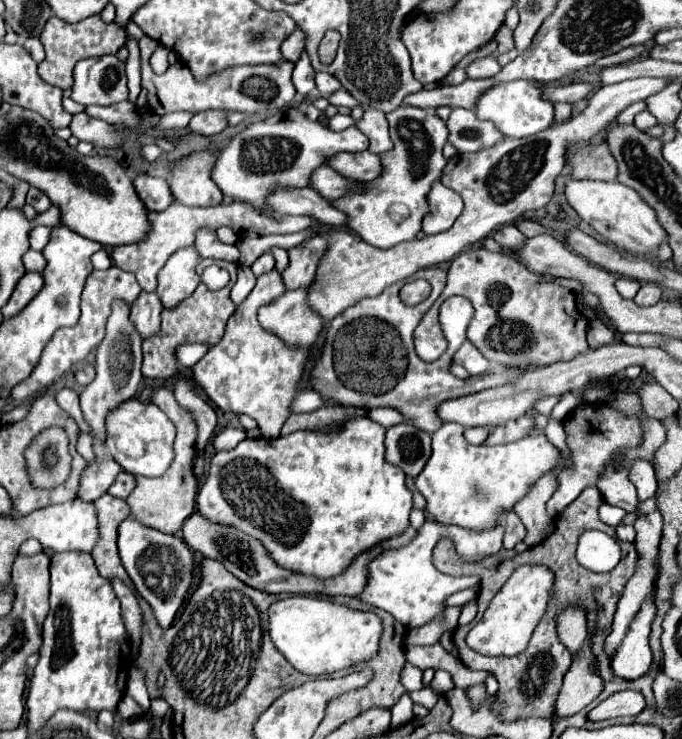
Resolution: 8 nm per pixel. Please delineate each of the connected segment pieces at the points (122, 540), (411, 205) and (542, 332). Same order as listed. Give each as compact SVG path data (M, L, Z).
M127 517L119 525L117 545L123 567L127 567L127 573L135 583L139 595L153 607L159 625L169 627L173 623L173 617L181 609L183 599L191 589L191 583L195 581L191 573L195 571L197 555L191 553L191 549L183 543L181 537L167 535L153 527L147 527L139 523L135 517Z
M397 107L395 111L387 113L387 121L389 121L389 131L391 131L391 141L395 143L393 151L383 157L383 167L387 167L387 171L383 173L383 179L375 179L375 183L367 183L367 191L363 191L363 195L345 195L343 199L335 199L335 207L343 207L343 211L347 211L347 215L351 215L351 223L347 223L347 227L351 227L351 231L355 231L355 235L359 235L365 243L377 247L377 249L389 249L395 243L401 241L411 241L415 239L415 235L419 233L419 223L423 221L423 215L427 215L427 191L431 189L431 183L441 179L443 175L443 145L447 143L447 127L445 121L439 119L437 115L419 109L419 107Z
M481 247L469 249L451 261L451 267L447 273L447 287L445 287L443 295L433 303L431 309L421 319L419 327L415 329L417 355L423 361L432 362L447 349L447 340L439 325L439 308L445 301L445 297L451 297L451 295L463 295L473 303L475 315L471 319L467 337L485 355L485 359L489 359L493 363L499 363L503 367L545 367L545 365L551 365L557 361L569 361L575 355L585 353L589 349L587 339L585 339L589 321L585 317L581 317L581 313L577 311L577 305L573 301L573 291L559 287L555 283L543 283L545 275L535 275L533 271L527 271L527 267L523 267L521 263L499 263L497 257L501 261L503 255Z

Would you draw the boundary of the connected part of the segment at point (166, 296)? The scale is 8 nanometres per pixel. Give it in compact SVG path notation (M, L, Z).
M183 249L171 255L165 267L159 271L159 285L157 295L165 309L175 309L183 299L187 299L199 285L199 277L195 267L199 263L199 255L195 249Z

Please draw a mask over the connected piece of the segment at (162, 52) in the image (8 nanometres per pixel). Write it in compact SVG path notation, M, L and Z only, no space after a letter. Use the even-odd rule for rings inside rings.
M159 45L157 51L153 53L153 57L151 57L151 67L153 67L155 73L163 73L163 71L169 67L167 53L169 53L169 49L165 49L163 45Z

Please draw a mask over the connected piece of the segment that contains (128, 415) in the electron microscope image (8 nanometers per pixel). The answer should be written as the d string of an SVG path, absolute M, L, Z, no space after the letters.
M131 399L123 403L123 407L119 407L117 411L111 411L111 415L107 417L105 443L115 461L123 469L127 469L127 473L143 477L161 477L175 457L173 441L175 441L175 425L157 405L143 405L137 399Z

